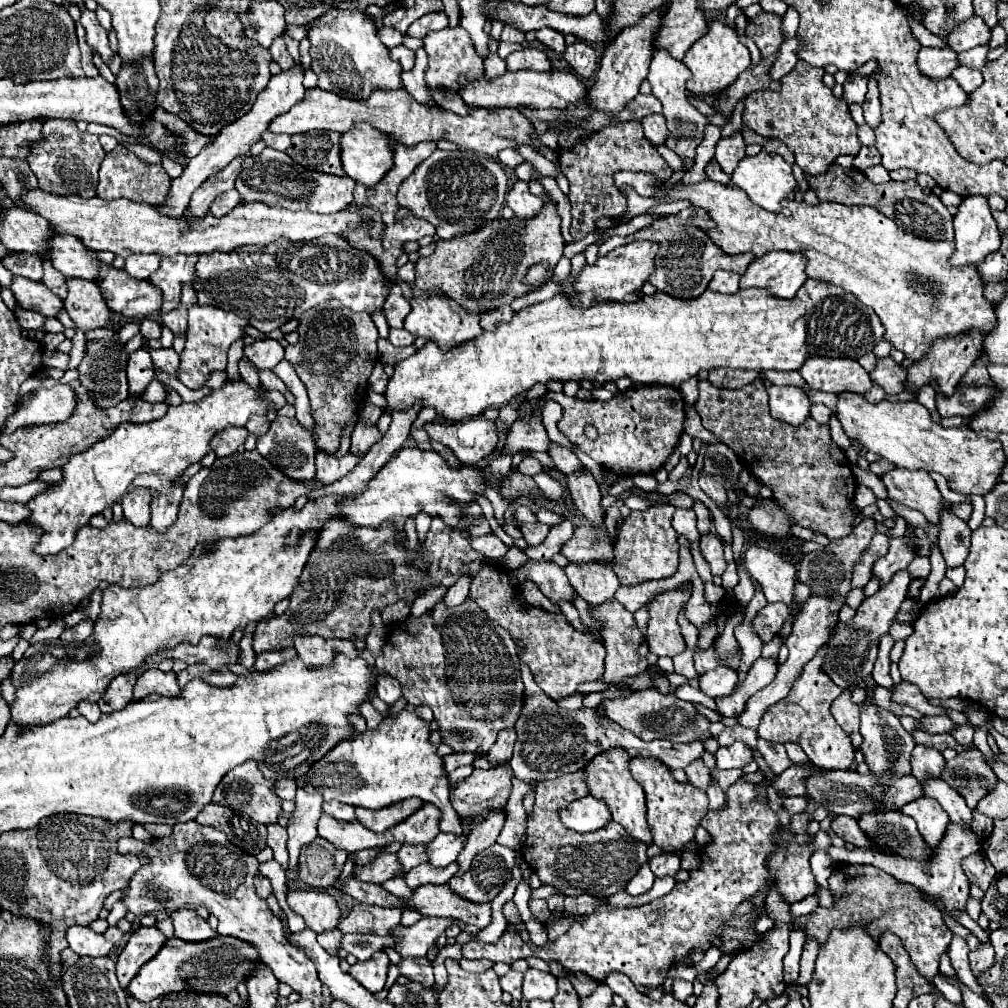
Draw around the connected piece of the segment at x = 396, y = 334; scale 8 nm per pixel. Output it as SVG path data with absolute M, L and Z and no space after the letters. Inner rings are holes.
M404 327L402 329L390 329L388 341L392 345L396 345L396 347L406 347L406 345L412 345L414 343L414 335L410 331L406 331Z

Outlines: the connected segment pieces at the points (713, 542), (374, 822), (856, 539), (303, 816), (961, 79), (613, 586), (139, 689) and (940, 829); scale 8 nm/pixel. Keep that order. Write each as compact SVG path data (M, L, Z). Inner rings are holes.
M714 533L702 535L700 537L700 549L702 549L704 559L712 567L712 575L722 575L726 571L726 567L728 567L728 561L724 559L724 547L722 547L720 537L714 535Z
M414 797L414 799L406 799L406 801L398 801L386 809L378 809L378 813L370 813L366 809L356 809L356 817L362 825L374 829L376 833L382 833L394 825L398 825L400 821L404 821L406 817L410 817L414 811L418 811L422 807L422 799Z
M874 517L862 519L854 527L854 531L850 535L840 537L840 539L832 539L822 549L804 555L804 559L800 561L800 569L798 569L798 581L806 583L810 587L810 591L812 591L812 595L822 595L822 597L828 597L828 599L848 597L848 593L852 591L854 565L860 563L860 557L866 551L866 547L870 545L874 535L876 535L876 521L874 521Z
M298 779L298 793L296 793L296 809L290 817L290 823L286 827L288 831L288 853L290 853L290 859L288 859L288 869L294 871L296 869L296 863L298 863L298 855L300 855L300 849L302 845L310 843L316 839L316 823L322 815L322 795L320 793L306 793L302 791L302 781L304 779Z
M956 67L952 77L958 81L958 85L970 95L974 93L980 85L982 85L982 73L978 69L970 69L970 67Z
M568 565L564 571L574 591L588 605L600 605L614 599L620 587L618 577L612 569L606 569L606 565Z
M156 667L152 669L146 669L138 681L136 681L136 687L134 687L134 699L142 699L146 695L152 695L152 693L160 693L160 695L166 695L166 697L174 697L174 695L180 695L180 687L178 687L178 681L176 681L176 673L174 671L160 671Z
M924 795L904 805L902 813L914 817L914 821L918 823L918 831L922 833L922 837L926 839L930 847L936 847L942 841L942 835L946 833L950 825L948 813L940 809L940 805L934 799L924 797Z

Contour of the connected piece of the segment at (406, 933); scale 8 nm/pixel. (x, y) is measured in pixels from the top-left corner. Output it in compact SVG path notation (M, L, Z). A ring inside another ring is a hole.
M422 917L412 927L398 927L394 929L394 937L400 937L400 943L394 945L394 949L402 957L424 957L428 949L434 945L434 941L450 927L454 919L450 917Z

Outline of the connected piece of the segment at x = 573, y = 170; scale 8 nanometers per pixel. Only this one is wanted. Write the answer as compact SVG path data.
M638 121L618 123L610 125L600 132L594 132L584 141L578 141L570 149L562 149L558 157L562 173L570 181L570 203L572 203L572 229L570 235L574 241L584 239L588 233L596 231L596 221L602 217L616 219L616 221L628 221L624 217L628 205L626 199L618 193L614 185L614 173L618 171L644 171L650 173L658 183L672 177L672 169L664 161L664 157L658 153L658 147L654 143L646 141L642 127Z

